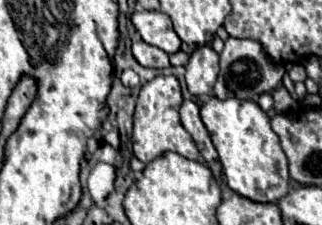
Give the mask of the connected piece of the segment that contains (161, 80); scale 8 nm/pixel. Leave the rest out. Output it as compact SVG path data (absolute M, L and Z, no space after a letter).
M158 75L152 81L148 81L146 85L142 85L142 91L140 91L140 97L136 103L134 133L132 133L132 149L140 161L150 163L166 151L176 151L176 153L184 155L186 159L200 157L192 135L180 123L180 115L178 115L180 105L182 105L182 91L180 91L180 83L174 75Z

